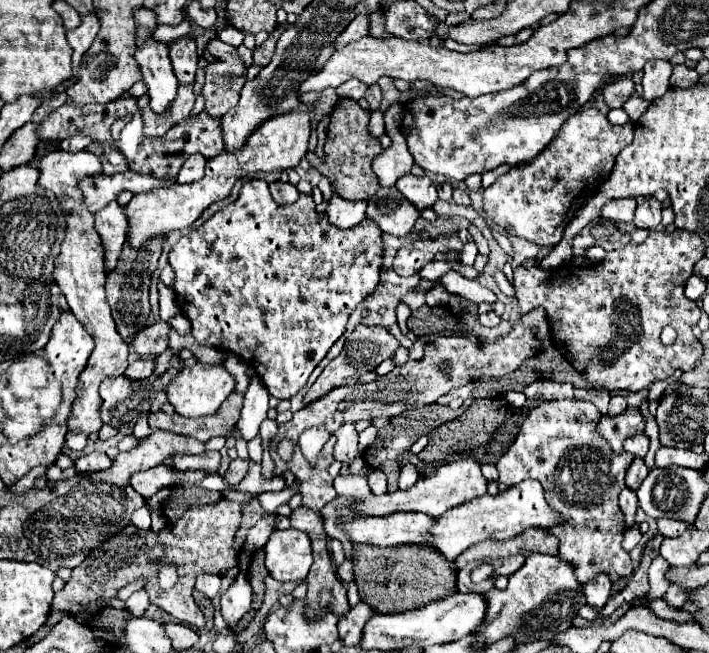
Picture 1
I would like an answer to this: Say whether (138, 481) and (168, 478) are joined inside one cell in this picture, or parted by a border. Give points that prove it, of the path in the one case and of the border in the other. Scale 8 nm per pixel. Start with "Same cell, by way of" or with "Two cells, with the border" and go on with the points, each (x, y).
Same cell, by way of (153, 481)

